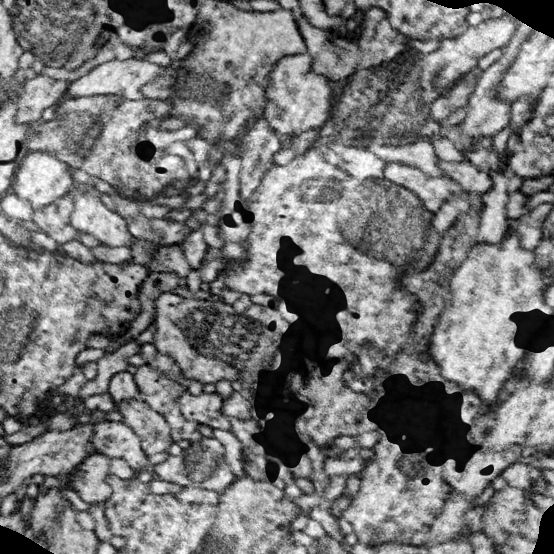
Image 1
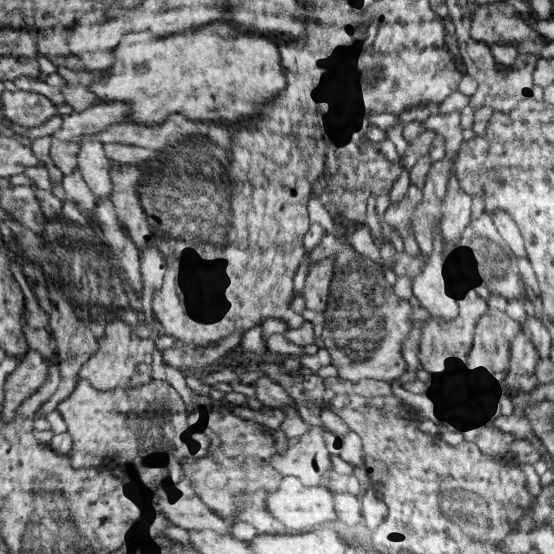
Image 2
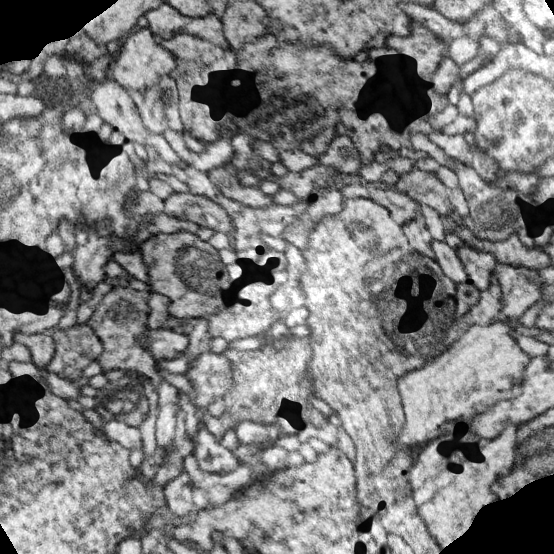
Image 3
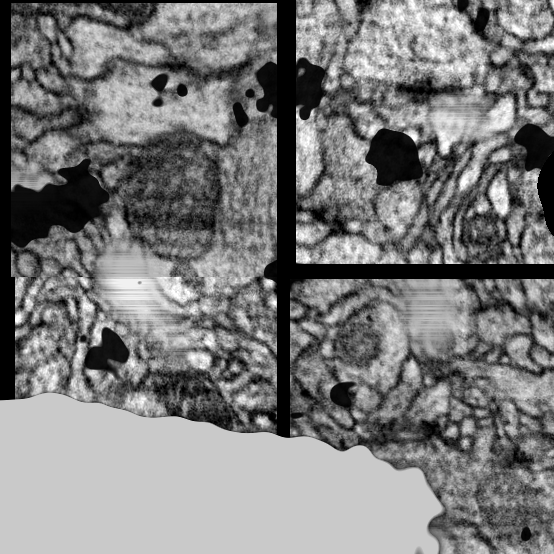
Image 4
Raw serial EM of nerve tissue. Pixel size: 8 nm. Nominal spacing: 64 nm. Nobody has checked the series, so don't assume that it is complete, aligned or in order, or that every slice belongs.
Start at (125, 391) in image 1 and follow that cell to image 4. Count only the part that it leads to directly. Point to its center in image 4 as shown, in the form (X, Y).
(432, 405)

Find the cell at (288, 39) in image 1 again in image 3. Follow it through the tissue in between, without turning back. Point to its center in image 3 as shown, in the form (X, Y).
(284, 99)

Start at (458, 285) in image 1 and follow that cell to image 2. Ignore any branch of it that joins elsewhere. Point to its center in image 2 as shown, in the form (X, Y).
(212, 72)

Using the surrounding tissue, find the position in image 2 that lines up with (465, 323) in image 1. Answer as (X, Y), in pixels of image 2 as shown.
(228, 87)

